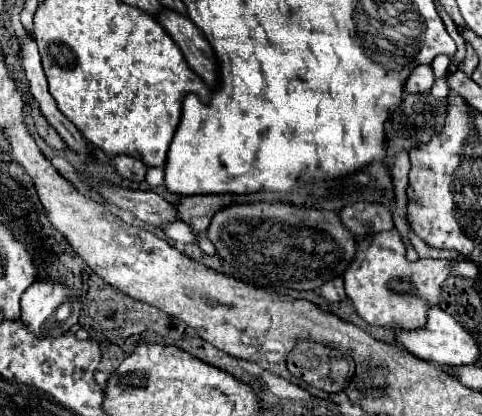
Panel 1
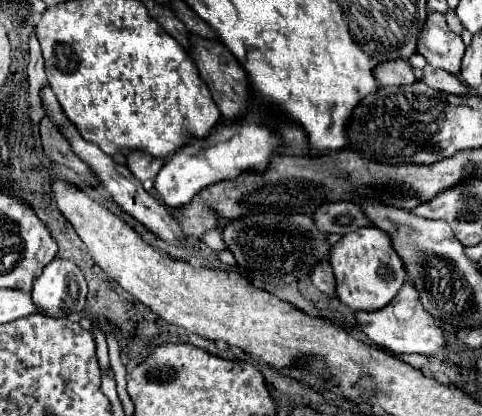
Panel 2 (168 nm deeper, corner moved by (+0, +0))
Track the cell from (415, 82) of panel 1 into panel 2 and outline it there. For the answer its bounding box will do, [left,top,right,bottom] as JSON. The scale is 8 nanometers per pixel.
[374,59,416,85]

